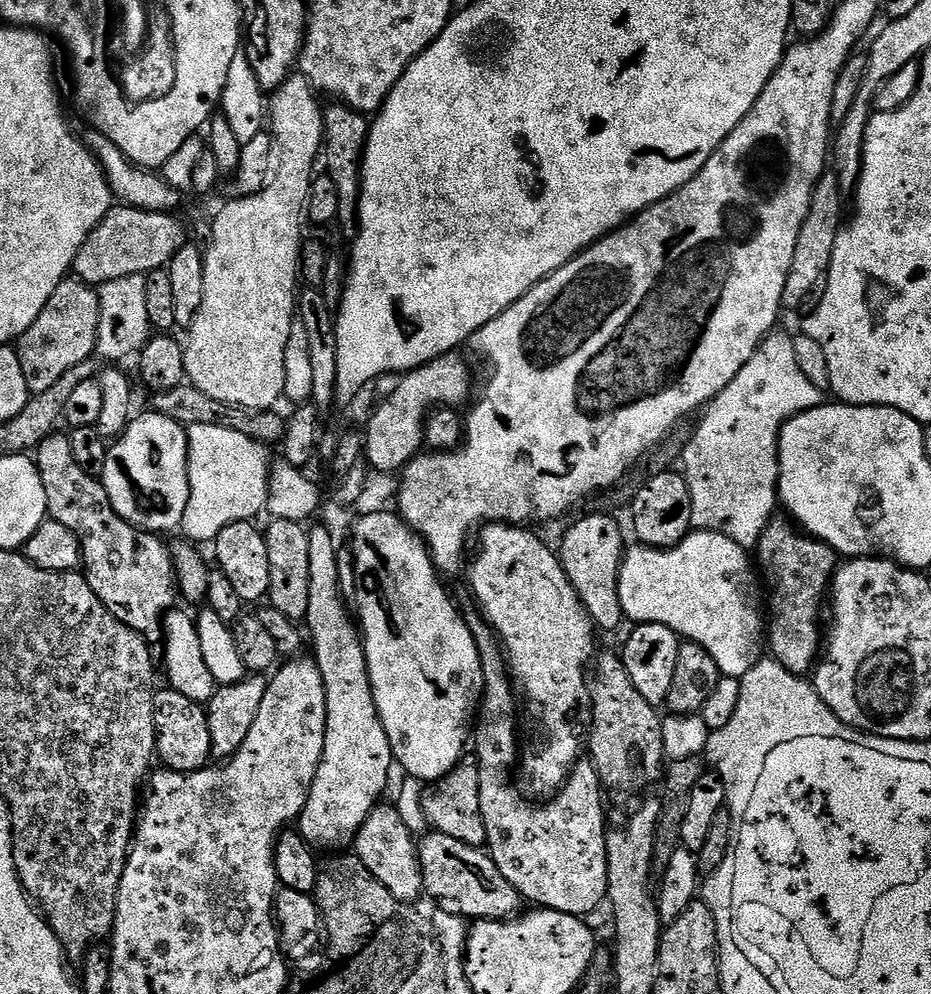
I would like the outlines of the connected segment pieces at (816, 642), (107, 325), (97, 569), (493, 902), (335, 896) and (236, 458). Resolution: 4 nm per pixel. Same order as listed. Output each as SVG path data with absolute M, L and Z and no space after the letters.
M774 518L768 523L768 529L762 534L758 545L758 553L760 552L760 564L758 560L758 568L762 573L763 583L766 585L766 604L772 607L772 621L769 619L766 624L766 644L767 647L772 647L770 652L771 659L777 660L782 666L786 666L786 670L790 670L795 676L804 676L813 671L814 665L817 663L818 657L822 652L822 628L820 632L820 599L825 599L826 593L829 591L832 583L832 577L838 567L838 553L835 552L829 544L822 543L821 540L816 539L815 536L809 536L803 531L798 530L797 525L791 519Z
M131 275L99 285L99 326L95 355L101 361L120 364L122 360L133 359L151 339L146 280L145 276Z
M53 434L42 442L34 453L35 464L45 486L48 499L48 516L62 522L66 530L74 530L80 543L82 574L88 579L90 590L98 594L98 598L130 630L140 633L149 646L160 646L164 643L164 616L174 608L178 600L176 585L176 568L172 564L169 545L163 544L161 537L155 532L144 532L133 524L127 524L114 510L108 497L108 489L97 477L91 476L78 462L74 462L74 450L71 439L67 435Z
M435 830L429 833L418 844L420 869L424 878L423 891L440 903L439 911L462 916L472 922L507 920L517 915L516 907L522 904L522 897L510 882L506 882L506 878L502 878L502 870L498 870L487 851L466 846L466 842L450 838L450 834Z
M356 855L333 856L336 856L333 860L323 861L320 876L316 879L314 899L324 919L329 945L336 949L336 956L342 962L337 971L344 975L344 970L348 972L351 964L356 964L356 956L364 956L364 952L368 952L368 944L360 944L360 940L364 940L380 920L388 920L401 900L378 882Z
M198 426L188 428L188 477L190 478L190 502L186 506L182 532L187 539L197 546L211 545L216 536L234 522L255 521L256 515L268 507L268 484L270 473L269 449L251 440L238 430L226 426Z

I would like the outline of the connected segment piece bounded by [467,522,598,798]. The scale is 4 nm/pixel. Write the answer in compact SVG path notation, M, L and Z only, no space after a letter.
M503 522L483 525L478 532L480 553L473 560L471 557L467 572L469 571L468 580L472 583L472 590L480 602L479 611L500 637L511 675L523 699L525 696L532 703L532 712L548 739L534 745L532 752L526 753L525 756L523 753L522 756L522 772L524 768L524 776L532 787L531 795L536 798L548 798L563 788L576 766L576 761L582 756L582 741L592 722L590 669L598 652L598 629L592 622L588 607L580 601L580 595L569 582L566 570L560 565L559 555L553 549L551 552L534 533L528 531L532 530Z

